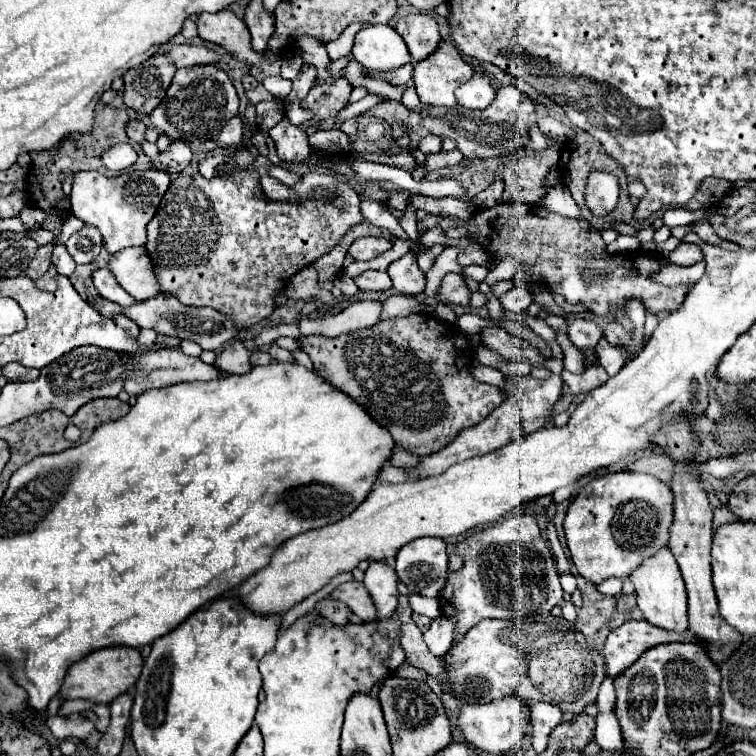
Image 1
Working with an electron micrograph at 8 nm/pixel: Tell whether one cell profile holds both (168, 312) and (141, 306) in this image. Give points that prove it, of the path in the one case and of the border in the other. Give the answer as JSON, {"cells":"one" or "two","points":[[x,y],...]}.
{"cells":"one","points":[[154,308]]}

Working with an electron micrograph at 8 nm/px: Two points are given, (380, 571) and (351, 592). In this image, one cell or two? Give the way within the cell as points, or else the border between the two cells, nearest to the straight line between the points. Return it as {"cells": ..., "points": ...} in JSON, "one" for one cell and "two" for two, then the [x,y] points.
{"cells":"two","points":[[363,583],[364,587],[366,588],[366,591],[368,591],[370,597],[372,597],[372,601],[374,601],[374,607],[376,607],[376,620]]}

